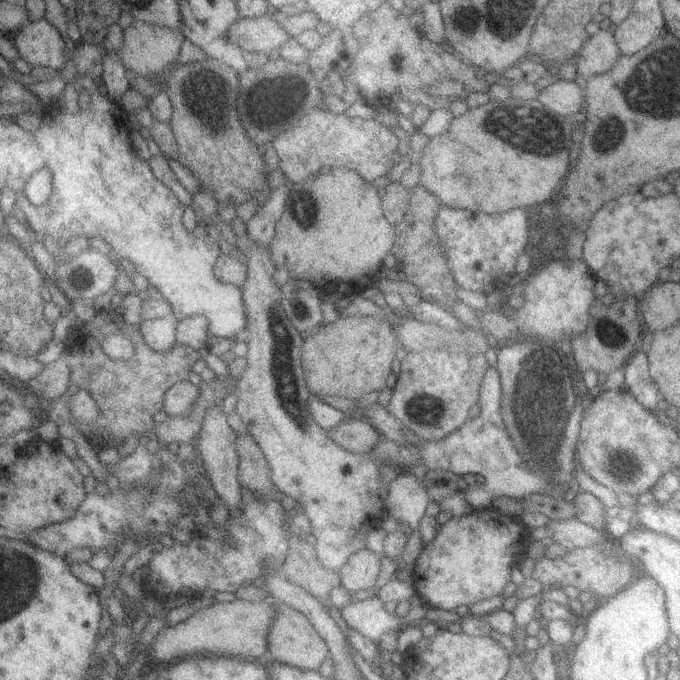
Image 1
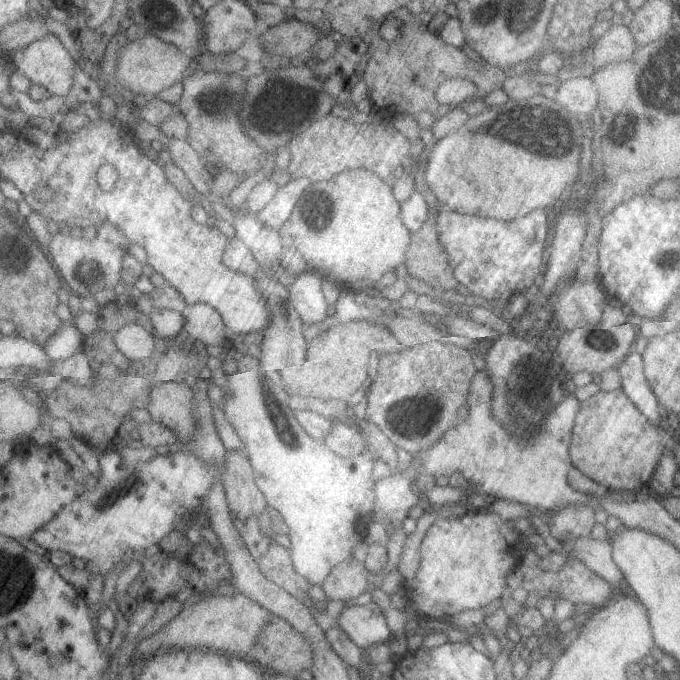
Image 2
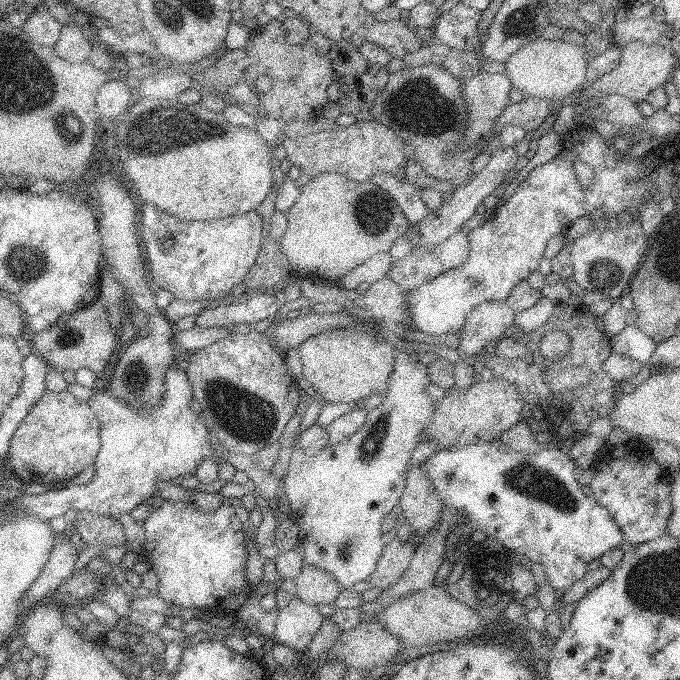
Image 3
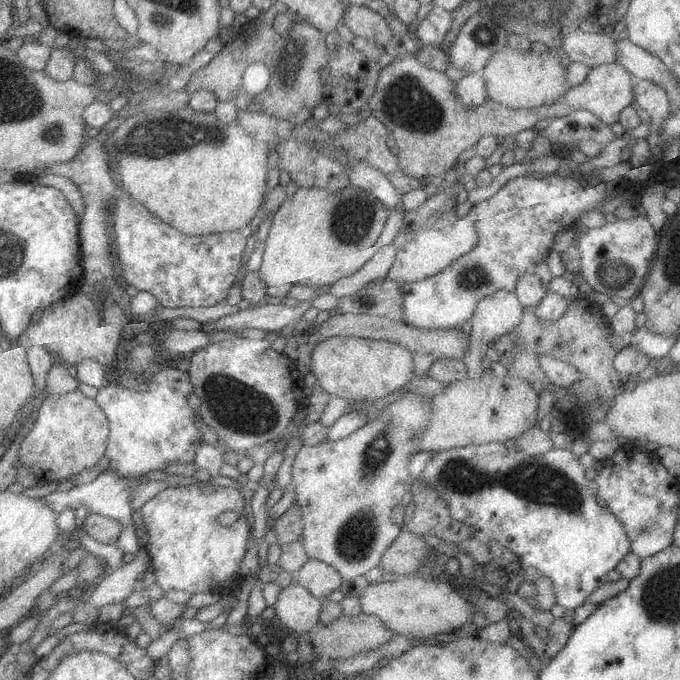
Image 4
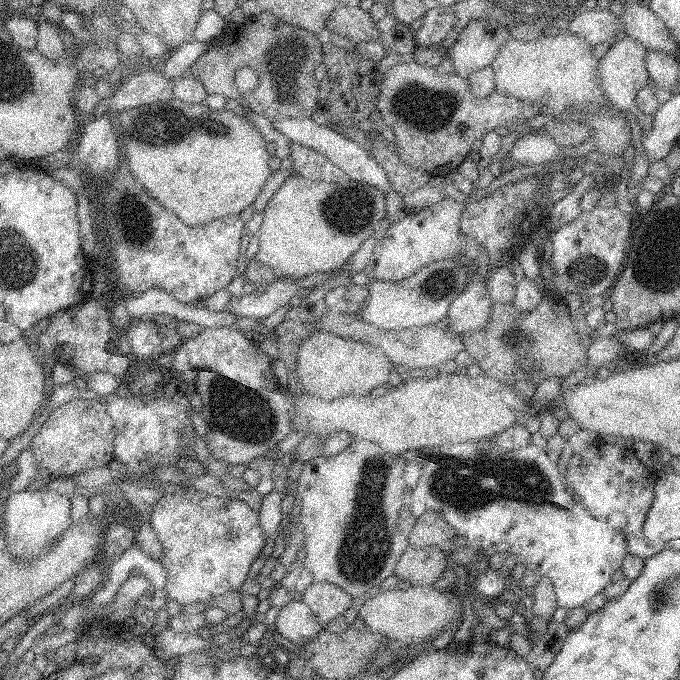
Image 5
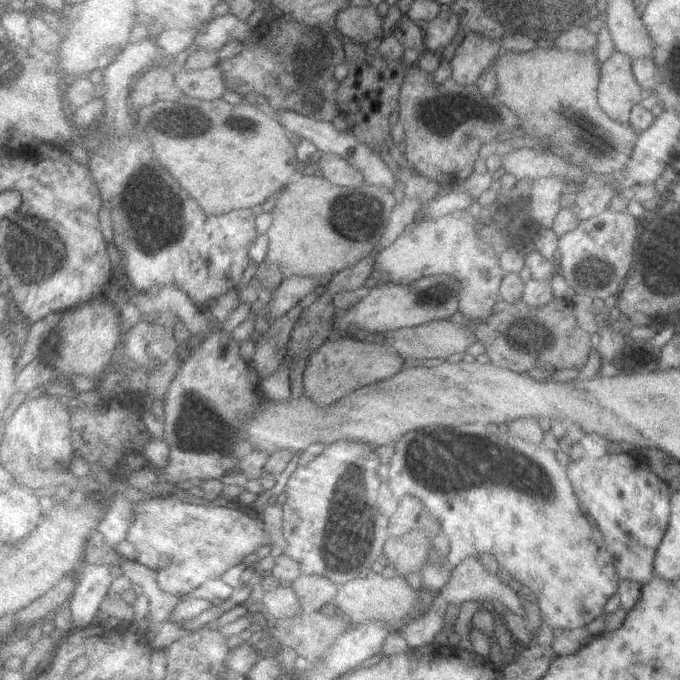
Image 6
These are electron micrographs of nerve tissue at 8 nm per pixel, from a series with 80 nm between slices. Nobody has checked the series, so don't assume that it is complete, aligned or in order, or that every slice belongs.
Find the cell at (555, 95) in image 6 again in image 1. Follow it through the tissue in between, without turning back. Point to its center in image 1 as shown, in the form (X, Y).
(146, 48)

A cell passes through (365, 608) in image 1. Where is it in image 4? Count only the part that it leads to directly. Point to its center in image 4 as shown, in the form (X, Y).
(297, 610)

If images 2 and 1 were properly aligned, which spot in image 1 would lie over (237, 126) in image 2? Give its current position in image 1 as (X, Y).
(223, 121)

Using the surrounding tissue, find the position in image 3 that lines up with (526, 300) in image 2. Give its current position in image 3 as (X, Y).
(167, 301)

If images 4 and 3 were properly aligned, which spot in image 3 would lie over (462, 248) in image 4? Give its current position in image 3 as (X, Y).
(455, 256)

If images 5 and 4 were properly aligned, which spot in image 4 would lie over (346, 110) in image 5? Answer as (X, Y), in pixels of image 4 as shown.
(348, 108)

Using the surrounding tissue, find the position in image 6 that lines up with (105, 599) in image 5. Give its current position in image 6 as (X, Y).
(87, 603)

